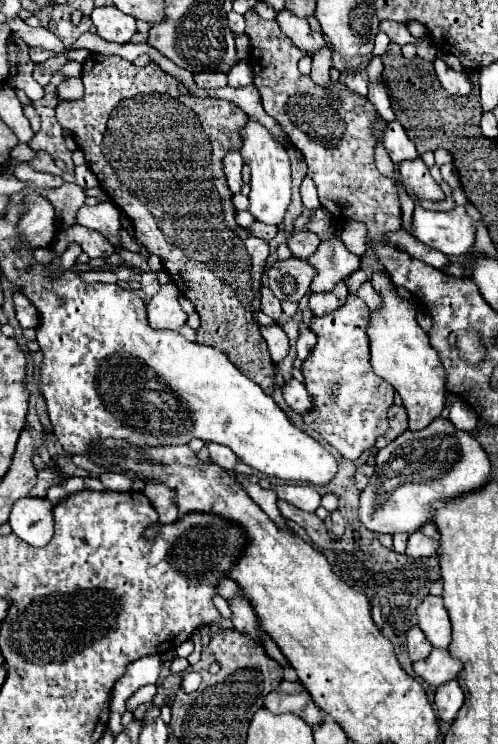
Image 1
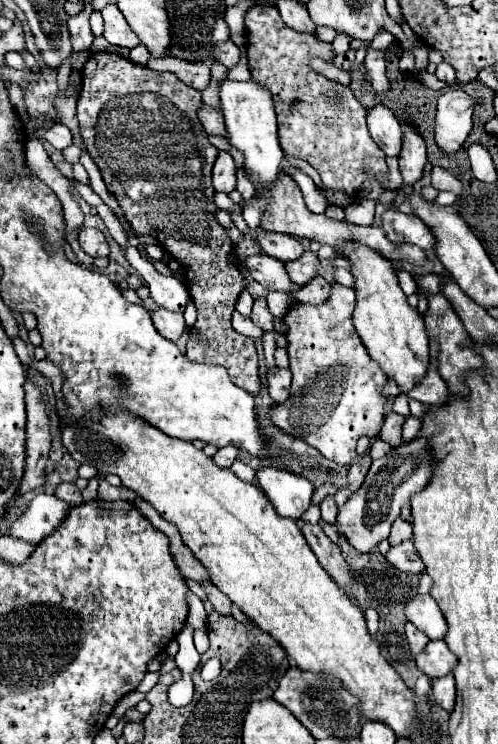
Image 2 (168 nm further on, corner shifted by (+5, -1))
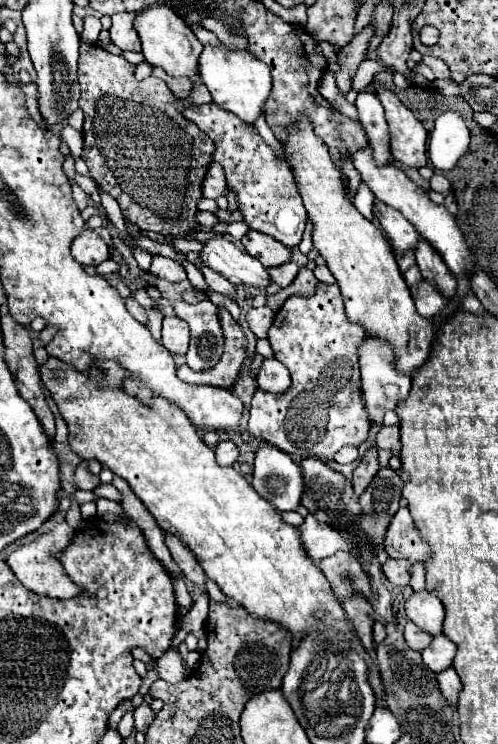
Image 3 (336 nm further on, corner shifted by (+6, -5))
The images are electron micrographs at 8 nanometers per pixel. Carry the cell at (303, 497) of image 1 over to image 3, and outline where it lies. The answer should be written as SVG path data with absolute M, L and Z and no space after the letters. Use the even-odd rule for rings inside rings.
M262 444L254 460L252 486L280 512L298 510L304 494L304 476L300 466L286 452Z

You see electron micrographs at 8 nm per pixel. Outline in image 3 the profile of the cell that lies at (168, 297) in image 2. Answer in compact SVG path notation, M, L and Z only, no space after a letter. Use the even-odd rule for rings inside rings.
M210 300L198 304L170 302L178 318L190 326L190 348L186 352L186 364L192 370L212 368L222 354L222 330L218 324L218 308Z

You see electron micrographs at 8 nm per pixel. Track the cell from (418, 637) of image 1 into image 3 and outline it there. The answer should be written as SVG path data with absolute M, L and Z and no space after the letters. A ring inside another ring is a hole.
M408 622L406 628L404 628L404 638L406 638L406 644L412 648L412 650L418 650L422 652L428 644L430 644L430 636L426 632L422 632L414 622Z

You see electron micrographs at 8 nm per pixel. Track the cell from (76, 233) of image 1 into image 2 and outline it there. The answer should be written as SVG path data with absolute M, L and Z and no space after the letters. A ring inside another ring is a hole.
M83 228L79 232L79 246L83 248L85 254L97 258L107 258L109 256L109 244L105 240L105 234L97 228Z

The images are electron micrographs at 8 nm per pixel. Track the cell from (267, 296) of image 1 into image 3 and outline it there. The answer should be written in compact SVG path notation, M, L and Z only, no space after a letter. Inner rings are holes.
M262 306L262 308L250 308L248 314L246 314L246 320L248 320L248 326L250 330L258 336L258 338L266 338L268 336L268 330L274 322L274 310L270 310L268 306Z

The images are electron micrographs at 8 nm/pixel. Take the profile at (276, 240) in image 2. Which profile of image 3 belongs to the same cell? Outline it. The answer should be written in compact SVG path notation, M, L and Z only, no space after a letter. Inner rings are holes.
M250 230L246 232L246 236L242 238L242 244L246 248L246 252L254 258L258 258L262 264L270 266L280 266L292 260L292 250L286 248L284 244L280 244L278 240L274 240L268 234Z

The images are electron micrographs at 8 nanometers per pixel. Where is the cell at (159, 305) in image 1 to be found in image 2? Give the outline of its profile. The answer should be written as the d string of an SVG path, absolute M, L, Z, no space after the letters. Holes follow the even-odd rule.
M157 308L153 314L153 324L155 328L171 342L177 342L181 338L181 334L185 332L185 320L183 320L183 314L181 312L169 312L169 310L163 310L163 308Z

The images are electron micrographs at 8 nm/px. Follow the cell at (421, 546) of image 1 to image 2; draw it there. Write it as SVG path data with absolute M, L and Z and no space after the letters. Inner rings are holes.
M407 540L399 546L393 546L387 556L385 556L395 568L403 570L403 572L411 572L411 574L421 574L425 572L425 564L423 560L419 558L415 546L413 546L413 540Z

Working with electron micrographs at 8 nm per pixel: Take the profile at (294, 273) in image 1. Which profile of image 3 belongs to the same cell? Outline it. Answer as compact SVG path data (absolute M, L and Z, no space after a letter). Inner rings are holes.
M214 238L206 242L204 250L200 252L200 260L232 284L244 284L262 290L272 284L266 266L262 266L262 262L250 254L238 250L226 238Z

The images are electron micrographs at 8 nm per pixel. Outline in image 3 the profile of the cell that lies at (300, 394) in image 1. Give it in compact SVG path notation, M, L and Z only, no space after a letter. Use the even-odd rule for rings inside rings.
M264 360L256 376L258 388L272 394L282 394L290 388L290 372L278 360Z

